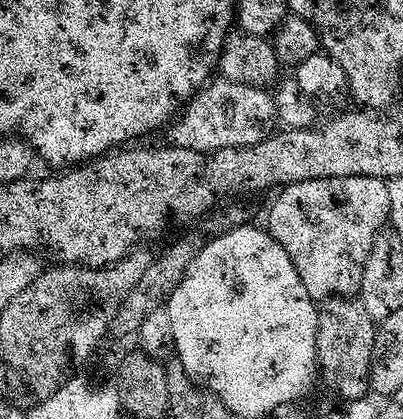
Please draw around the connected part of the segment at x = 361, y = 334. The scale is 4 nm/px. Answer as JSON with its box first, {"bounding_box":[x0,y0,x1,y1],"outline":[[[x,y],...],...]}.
{"bounding_box":[316,296,377,399],"outline":[[[348,296],[329,297],[319,307],[319,311],[316,333],[316,368],[319,381],[325,382],[330,389],[337,390],[341,399],[365,397],[370,390],[368,373],[372,367],[377,323],[373,322],[360,301]]]}

